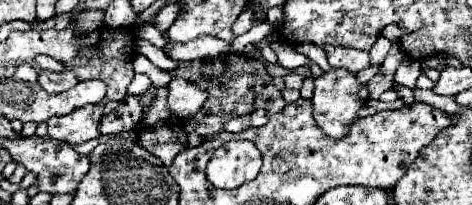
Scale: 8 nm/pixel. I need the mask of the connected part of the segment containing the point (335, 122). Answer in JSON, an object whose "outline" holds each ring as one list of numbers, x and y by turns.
{"outline":[[331,69,329,73,321,75,315,79,315,93,313,93,313,117,323,129,325,135,333,139,343,139,347,137,353,121,357,119,359,109,367,103,367,87,355,79,353,73,347,73,347,69]]}

